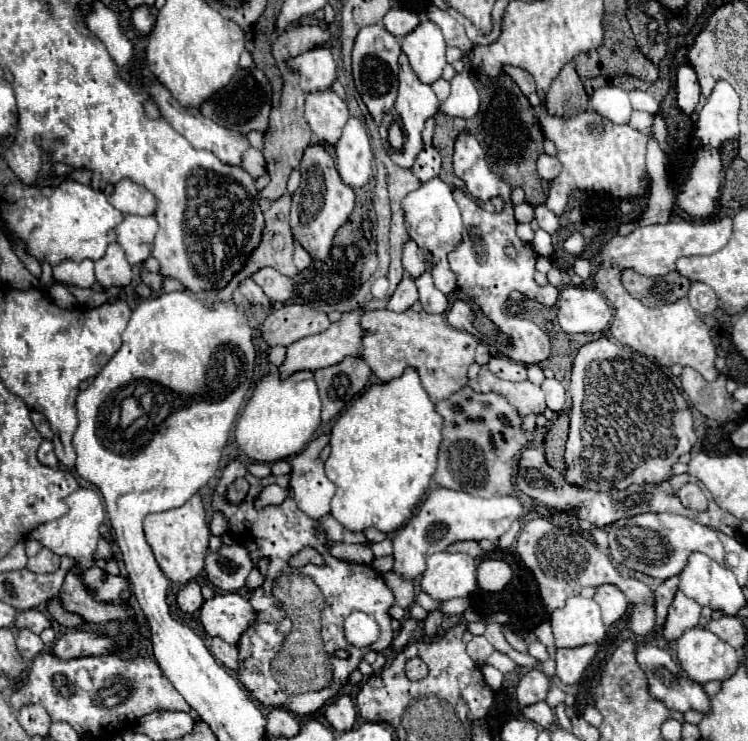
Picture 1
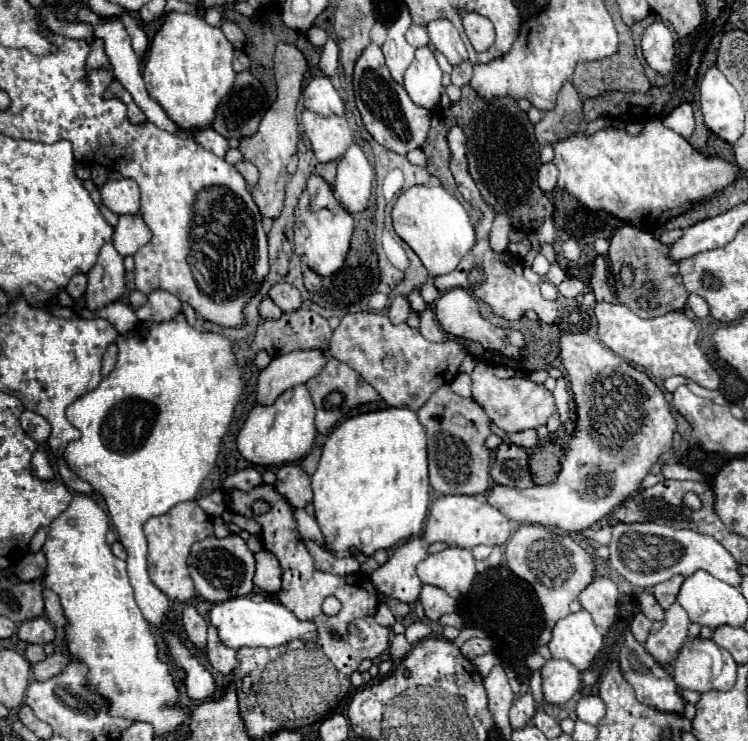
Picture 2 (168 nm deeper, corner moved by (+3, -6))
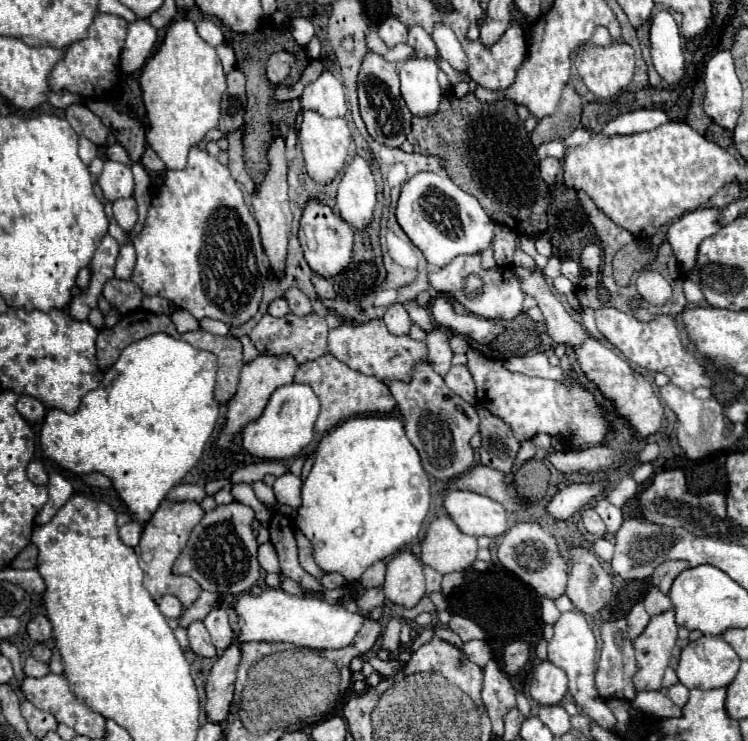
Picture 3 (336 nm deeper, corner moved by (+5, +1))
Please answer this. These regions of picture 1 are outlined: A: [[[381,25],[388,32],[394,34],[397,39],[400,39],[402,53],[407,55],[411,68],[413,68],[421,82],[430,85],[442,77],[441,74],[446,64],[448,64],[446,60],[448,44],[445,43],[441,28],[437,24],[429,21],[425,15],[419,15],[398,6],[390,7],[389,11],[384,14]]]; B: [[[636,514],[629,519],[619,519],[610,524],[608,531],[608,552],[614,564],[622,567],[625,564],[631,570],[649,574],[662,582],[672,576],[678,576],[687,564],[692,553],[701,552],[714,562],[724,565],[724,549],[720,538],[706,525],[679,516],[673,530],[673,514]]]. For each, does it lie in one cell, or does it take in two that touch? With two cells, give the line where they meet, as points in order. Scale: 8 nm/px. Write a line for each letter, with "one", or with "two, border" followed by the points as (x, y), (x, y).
A: two, border (421, 15), (418, 24), (399, 38)
B: one

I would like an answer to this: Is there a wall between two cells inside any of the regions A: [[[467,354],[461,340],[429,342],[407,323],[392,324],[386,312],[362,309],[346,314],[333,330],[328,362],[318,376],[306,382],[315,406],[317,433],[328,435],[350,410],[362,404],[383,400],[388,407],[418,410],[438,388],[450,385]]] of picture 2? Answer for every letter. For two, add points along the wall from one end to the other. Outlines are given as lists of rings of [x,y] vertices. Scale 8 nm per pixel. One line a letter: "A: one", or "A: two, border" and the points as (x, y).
A: two, border (330, 356), (347, 363), (383, 399)

